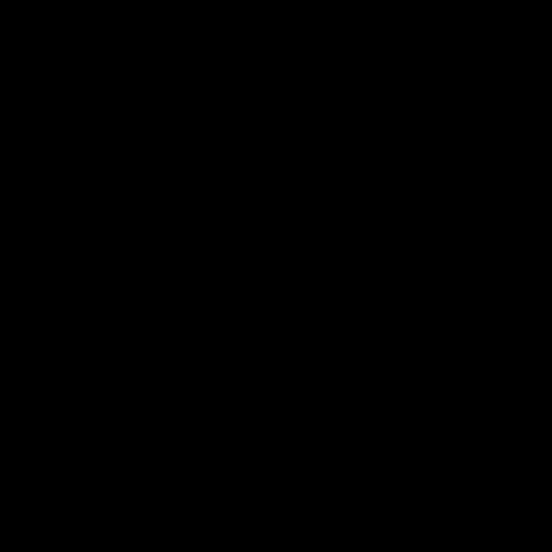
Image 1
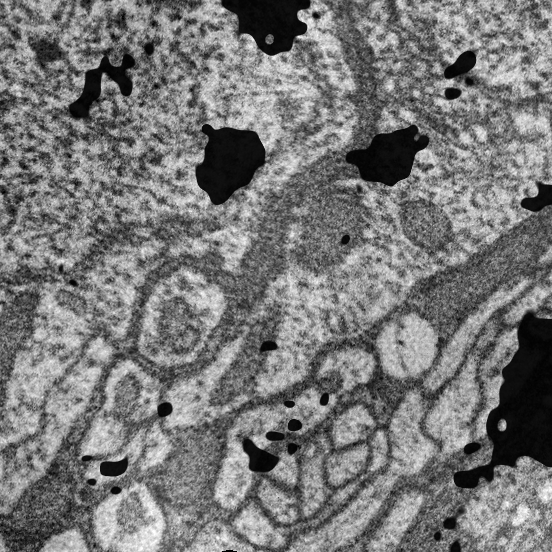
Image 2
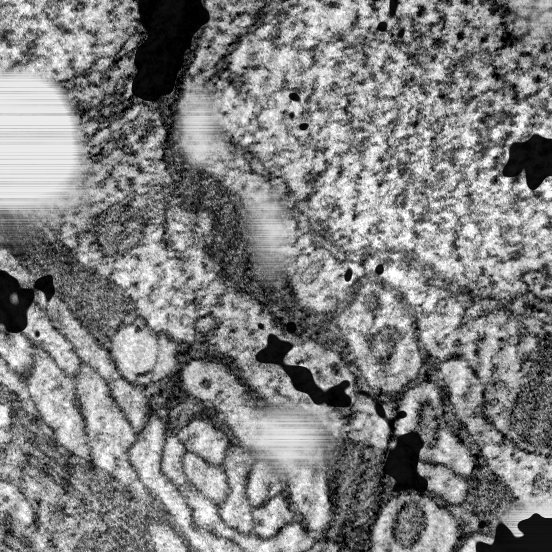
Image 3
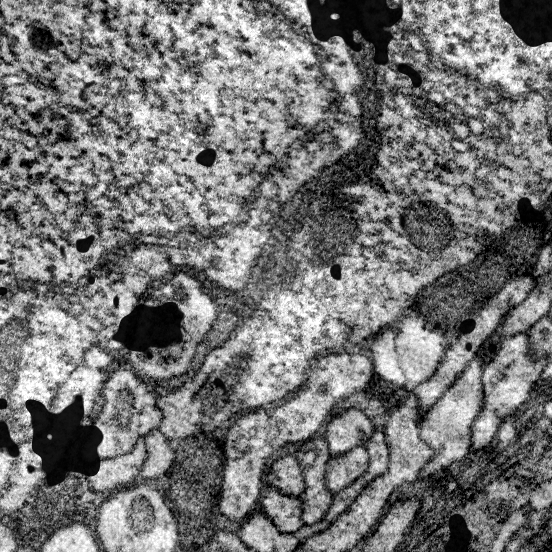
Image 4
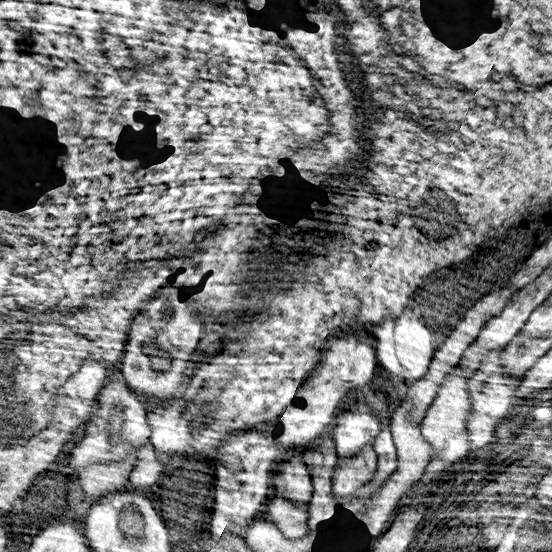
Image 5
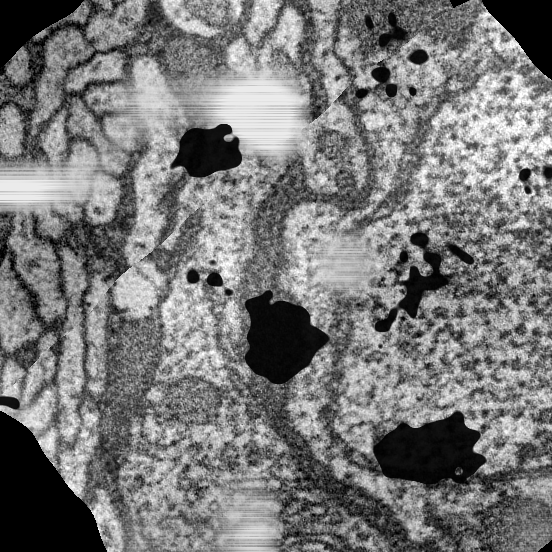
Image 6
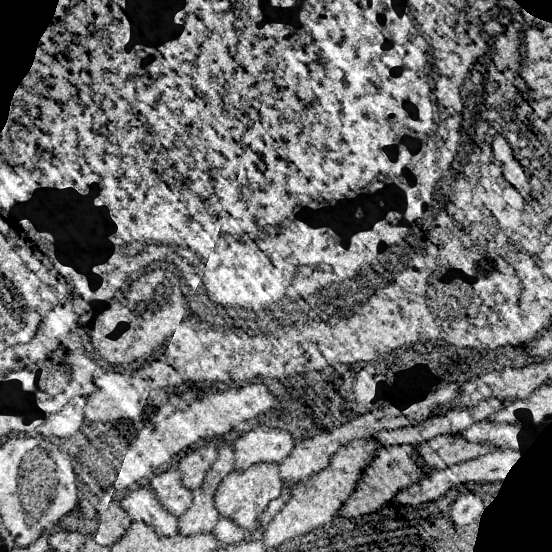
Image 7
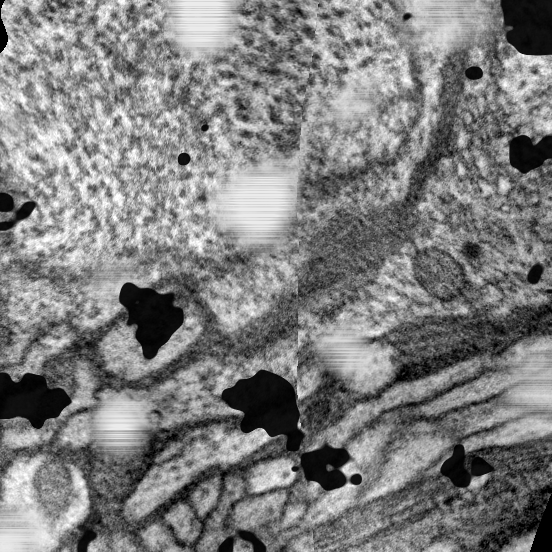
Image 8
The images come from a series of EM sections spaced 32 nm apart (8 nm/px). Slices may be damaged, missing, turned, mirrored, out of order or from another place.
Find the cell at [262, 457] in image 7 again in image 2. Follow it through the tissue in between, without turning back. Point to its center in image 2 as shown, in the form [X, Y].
[354, 423]

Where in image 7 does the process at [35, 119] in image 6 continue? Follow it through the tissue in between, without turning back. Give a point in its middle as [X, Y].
[143, 551]

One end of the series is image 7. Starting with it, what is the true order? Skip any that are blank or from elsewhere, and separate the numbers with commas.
7, 8, 6, 3, 5, 4, 2

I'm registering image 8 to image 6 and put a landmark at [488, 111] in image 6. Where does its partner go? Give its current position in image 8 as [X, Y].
[61, 229]

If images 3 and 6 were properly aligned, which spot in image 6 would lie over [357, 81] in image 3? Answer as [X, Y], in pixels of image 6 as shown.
[475, 366]

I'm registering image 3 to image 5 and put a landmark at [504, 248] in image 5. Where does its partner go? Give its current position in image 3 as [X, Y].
[41, 248]

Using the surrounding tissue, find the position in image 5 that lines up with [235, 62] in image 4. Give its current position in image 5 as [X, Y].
[242, 82]

